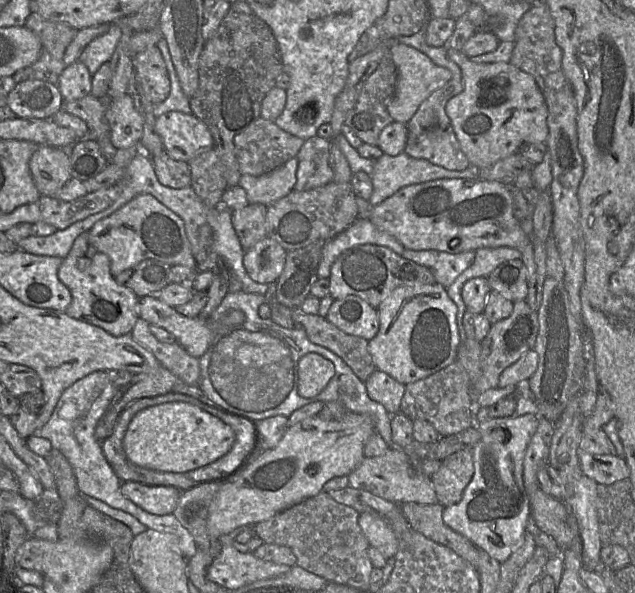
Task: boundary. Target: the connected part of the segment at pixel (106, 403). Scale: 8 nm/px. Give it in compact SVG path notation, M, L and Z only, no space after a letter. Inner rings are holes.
M95 371L86 375L64 390L48 422L34 434L50 440L52 448L59 450L67 458L82 495L96 498L133 515L149 529L177 536L180 552L187 560L191 559L199 548L192 534L173 513L152 514L125 497L121 492L122 481L108 463L101 442L95 437L96 425L110 406L118 389L111 382L107 371Z

